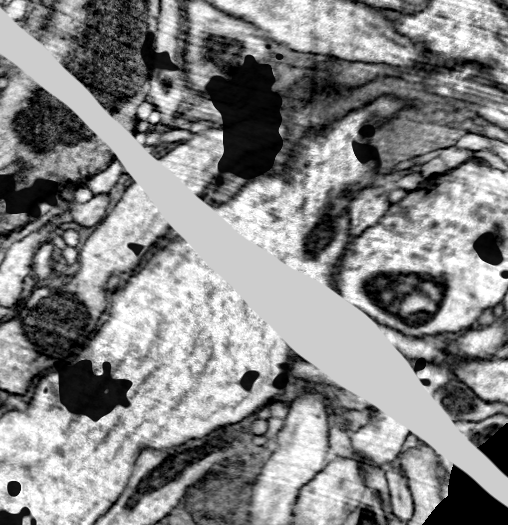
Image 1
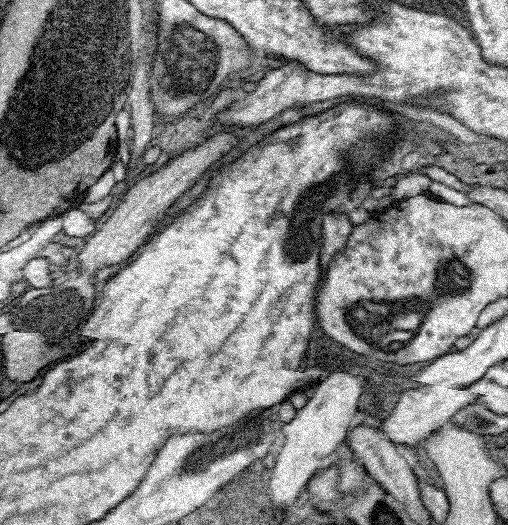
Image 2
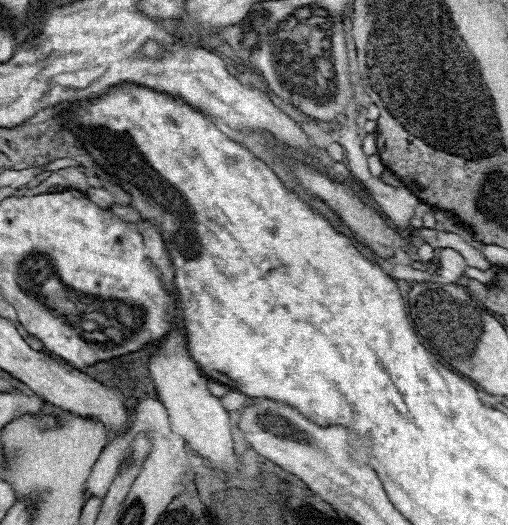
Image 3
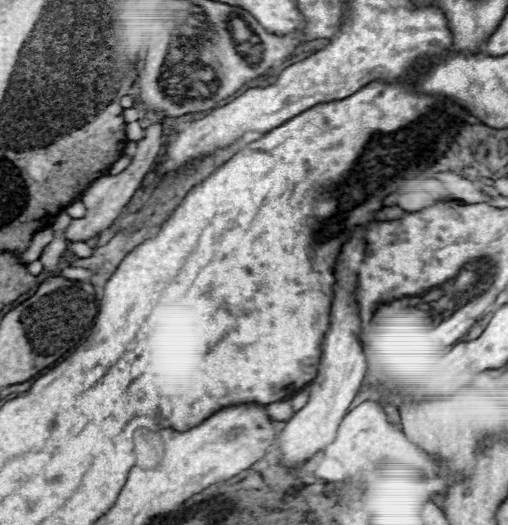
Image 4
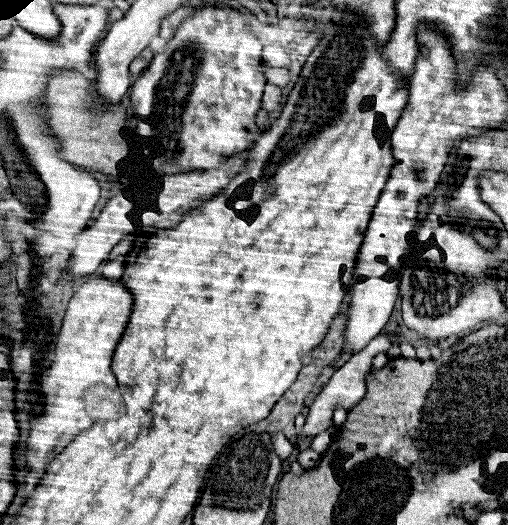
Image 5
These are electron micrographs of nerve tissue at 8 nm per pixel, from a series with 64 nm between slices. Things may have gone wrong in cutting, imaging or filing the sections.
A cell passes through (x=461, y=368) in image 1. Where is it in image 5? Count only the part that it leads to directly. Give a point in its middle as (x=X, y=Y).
(x=32, y=10)

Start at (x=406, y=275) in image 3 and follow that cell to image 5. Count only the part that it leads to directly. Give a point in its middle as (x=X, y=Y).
(x=282, y=449)

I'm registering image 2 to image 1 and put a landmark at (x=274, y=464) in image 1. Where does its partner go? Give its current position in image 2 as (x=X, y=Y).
(x=286, y=458)

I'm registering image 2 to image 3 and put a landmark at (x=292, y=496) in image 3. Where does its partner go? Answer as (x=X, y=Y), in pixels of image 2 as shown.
(x=227, y=507)

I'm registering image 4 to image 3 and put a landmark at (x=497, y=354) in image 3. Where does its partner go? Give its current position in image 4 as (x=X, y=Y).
(x=13, y=348)

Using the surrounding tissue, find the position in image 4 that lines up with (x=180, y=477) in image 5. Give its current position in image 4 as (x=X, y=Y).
(x=67, y=384)

